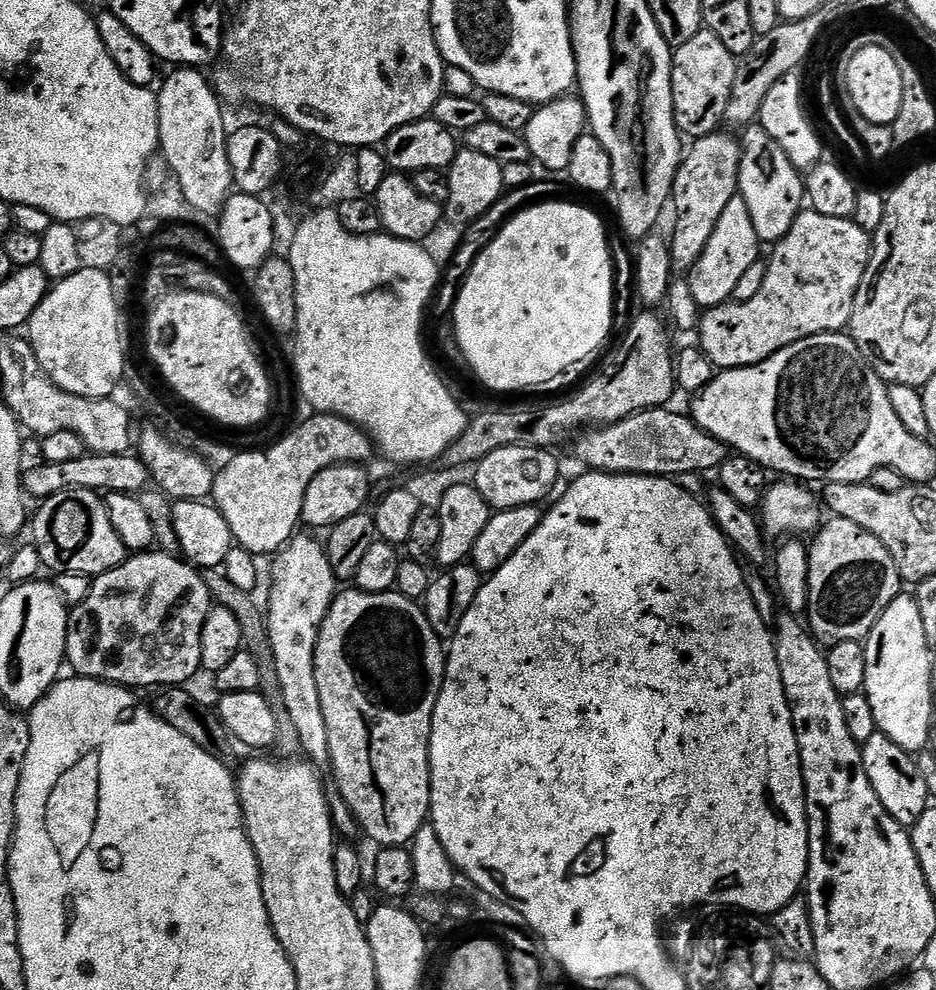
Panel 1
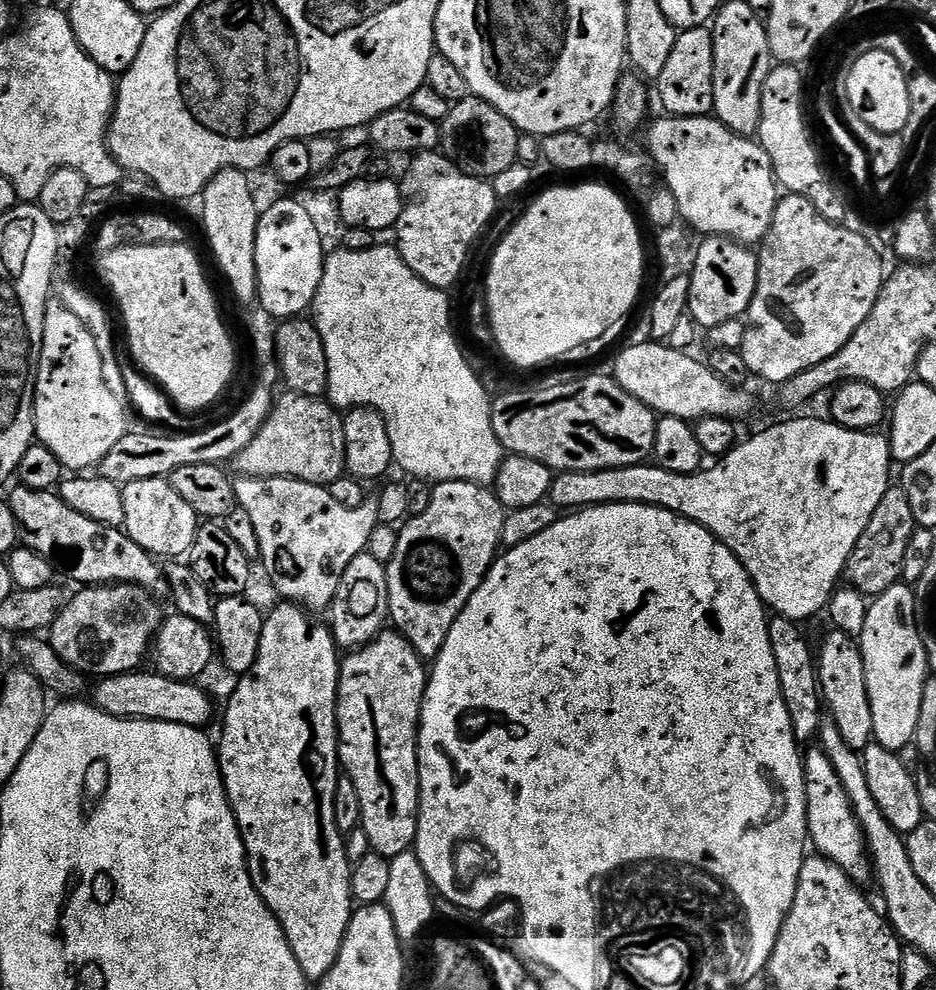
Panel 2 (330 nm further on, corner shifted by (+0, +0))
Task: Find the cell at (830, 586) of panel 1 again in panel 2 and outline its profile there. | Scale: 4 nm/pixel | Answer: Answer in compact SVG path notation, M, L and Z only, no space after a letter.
M889 487L882 502L878 502L878 510L874 510L874 518L870 518L862 538L858 538L848 565L844 567L843 579L869 598L880 596L890 590L890 586L901 583L906 546L910 546L910 538L917 527L914 514L910 510L910 498L906 498L903 487Z

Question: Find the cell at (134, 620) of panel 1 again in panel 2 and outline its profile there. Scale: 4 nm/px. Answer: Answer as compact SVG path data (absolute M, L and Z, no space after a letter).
M133 584L84 586L77 592L80 593L65 603L52 623L50 643L56 653L70 666L92 678L137 671L160 631L161 601L145 588Z

